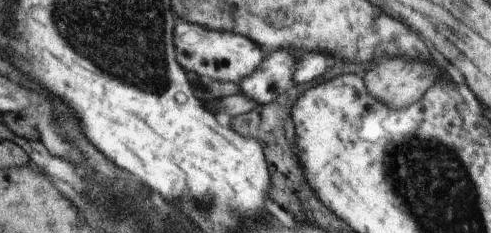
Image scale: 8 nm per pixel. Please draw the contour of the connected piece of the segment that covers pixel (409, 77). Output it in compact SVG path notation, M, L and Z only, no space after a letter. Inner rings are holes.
M400 57L383 61L381 65L375 64L373 69L367 70L361 75L367 93L392 110L400 110L409 107L409 104L415 103L425 91L437 83L435 77L437 77L437 69L419 67L413 61L405 61Z

